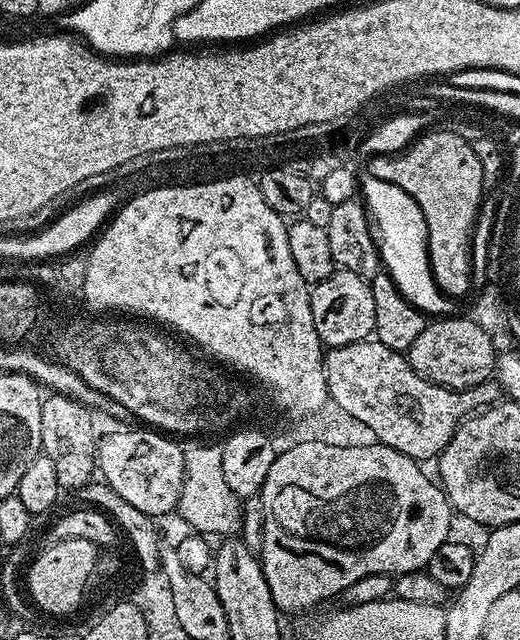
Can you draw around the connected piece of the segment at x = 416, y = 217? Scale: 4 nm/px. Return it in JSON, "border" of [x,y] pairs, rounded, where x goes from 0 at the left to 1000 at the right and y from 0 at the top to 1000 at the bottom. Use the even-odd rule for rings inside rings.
{"border":[[[710,273],[692,283],[692,302],[723,353],[740,425],[765,444],[765,452],[802,483],[821,492],[858,492],[867,488],[867,466],[856,463],[835,439],[827,422],[827,397],[819,394],[819,350],[808,323],[783,302],[744,283]]]}

